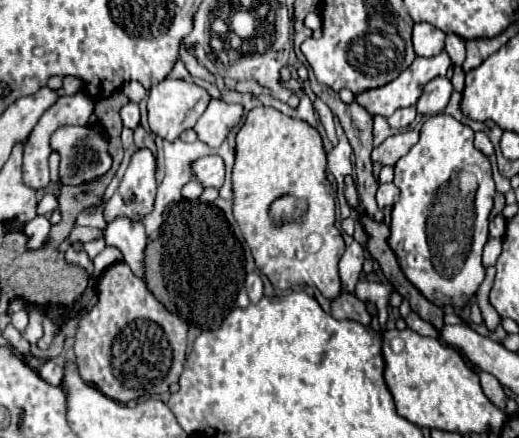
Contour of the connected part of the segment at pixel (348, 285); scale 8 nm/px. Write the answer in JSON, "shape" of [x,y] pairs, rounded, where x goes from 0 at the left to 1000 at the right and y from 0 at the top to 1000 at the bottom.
{"shape":[[[678,553],[667,575],[655,589],[651,616],[655,616],[655,644],[659,644],[659,667],[682,667],[690,648],[690,630],[697,621],[701,603],[701,566],[690,553]]]}

